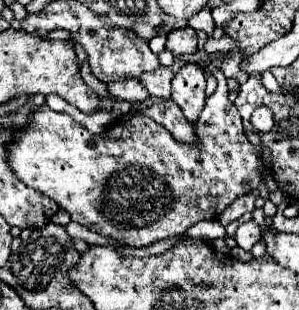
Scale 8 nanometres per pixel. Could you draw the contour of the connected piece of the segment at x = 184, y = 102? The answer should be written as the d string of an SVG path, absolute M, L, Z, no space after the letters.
M185 64L173 78L171 100L179 104L185 118L195 122L205 106L205 74L197 64Z

